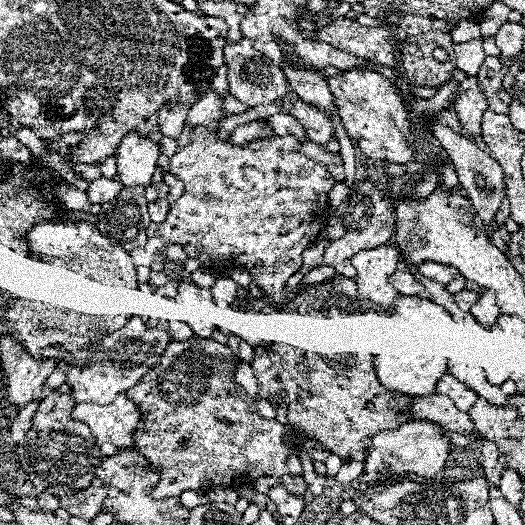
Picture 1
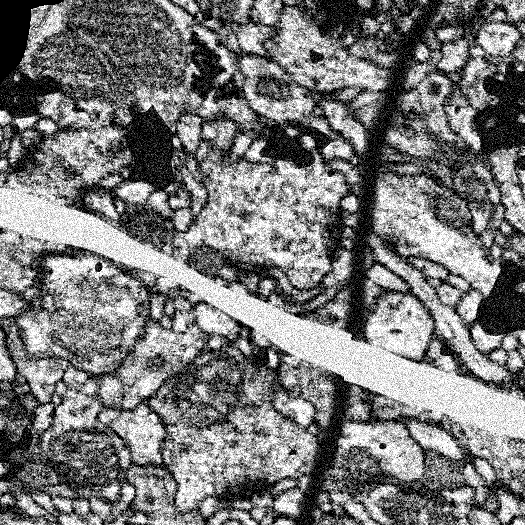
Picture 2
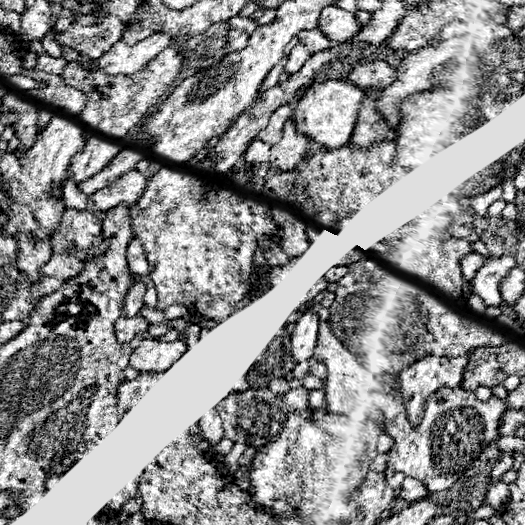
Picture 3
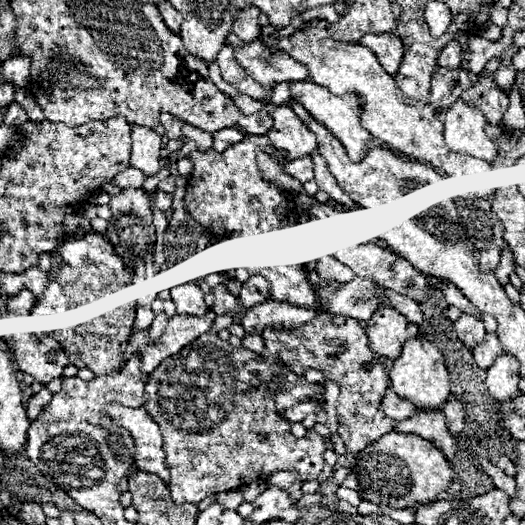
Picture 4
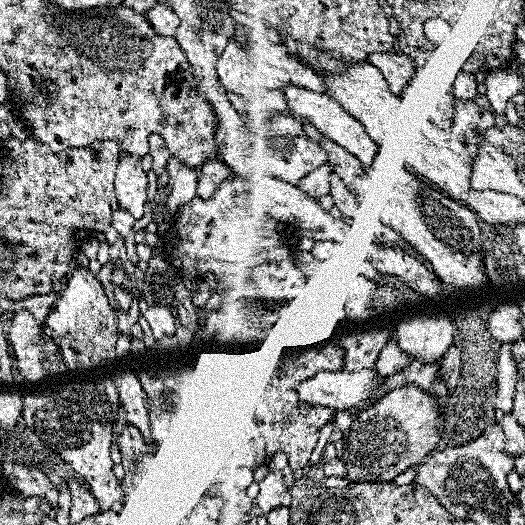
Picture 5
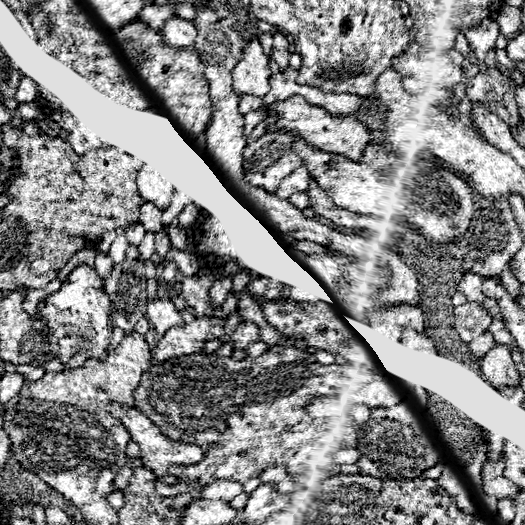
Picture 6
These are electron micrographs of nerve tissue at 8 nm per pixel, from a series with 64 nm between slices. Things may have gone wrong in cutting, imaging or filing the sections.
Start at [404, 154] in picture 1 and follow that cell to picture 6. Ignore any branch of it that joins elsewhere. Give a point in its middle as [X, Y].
[339, 135]

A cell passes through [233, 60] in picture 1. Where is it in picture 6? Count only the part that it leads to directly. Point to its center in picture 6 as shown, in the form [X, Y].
[252, 75]

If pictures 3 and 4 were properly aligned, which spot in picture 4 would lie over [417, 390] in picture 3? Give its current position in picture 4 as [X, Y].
[126, 421]

